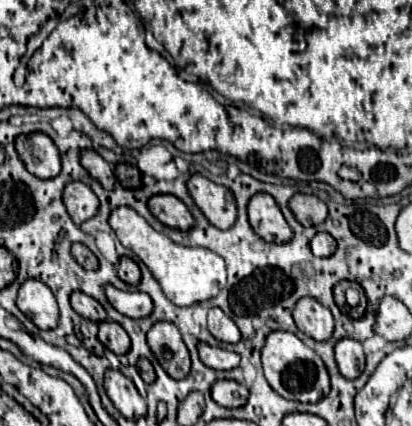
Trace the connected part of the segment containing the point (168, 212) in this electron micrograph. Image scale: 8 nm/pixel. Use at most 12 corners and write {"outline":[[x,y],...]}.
{"outline":[[172,194],[148,200],[150,212],[166,226],[188,230],[194,220]]}

